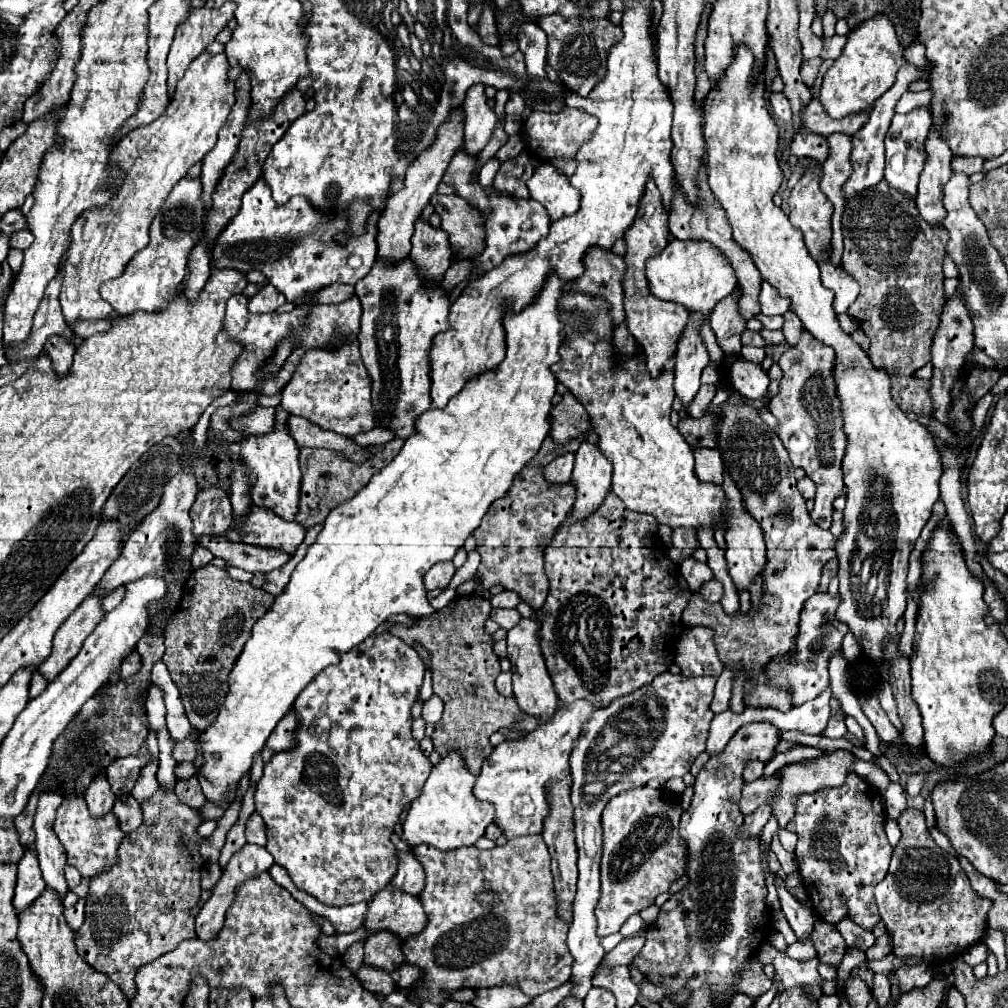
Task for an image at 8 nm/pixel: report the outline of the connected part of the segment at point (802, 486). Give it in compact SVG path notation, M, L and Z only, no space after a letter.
M801 478L799 482L797 482L797 488L799 488L799 492L801 492L801 496L805 498L805 500L813 500L815 498L815 484L813 484L813 480L811 478Z

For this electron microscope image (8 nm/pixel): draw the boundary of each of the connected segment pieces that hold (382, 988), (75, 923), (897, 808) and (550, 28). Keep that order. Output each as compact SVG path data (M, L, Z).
M361 966L361 970L357 972L357 978L361 980L361 984L369 990L369 992L379 992L383 996L391 994L391 992L397 992L399 986L395 984L395 980L383 972L383 970L377 970L377 968L371 968L371 966Z
M80 898L76 905L72 908L64 910L64 917L69 927L77 932L84 922L85 916L85 898Z
M889 782L889 788L883 792L883 804L885 804L885 812L889 818L899 818L899 814L907 808L905 802L905 792L901 788L901 784L897 782Z
M551 14L543 16L543 20L535 20L535 24L547 34L547 64L559 74L559 80L579 96L587 96L605 76L609 48L623 38L621 26L613 24L609 18L583 20L581 16L575 16L575 20L571 20Z

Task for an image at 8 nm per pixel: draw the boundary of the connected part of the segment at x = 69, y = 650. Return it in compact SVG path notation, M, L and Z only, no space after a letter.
M87 596L87 600L83 600L83 604L79 604L79 608L59 626L51 656L37 668L47 682L55 680L55 676L63 668L67 668L67 664L77 656L85 638L93 632L103 616L105 614L101 612L101 598Z

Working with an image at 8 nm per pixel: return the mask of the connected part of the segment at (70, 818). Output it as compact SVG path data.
M83 796L63 800L57 810L55 834L67 852L67 864L75 866L83 878L93 878L101 872L107 872L117 862L117 848L125 836L113 814L107 814L105 818L91 818Z

